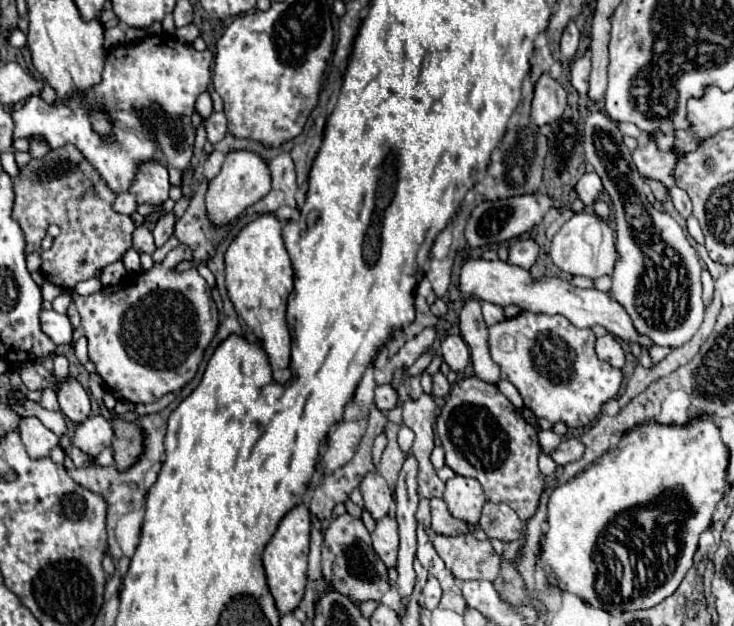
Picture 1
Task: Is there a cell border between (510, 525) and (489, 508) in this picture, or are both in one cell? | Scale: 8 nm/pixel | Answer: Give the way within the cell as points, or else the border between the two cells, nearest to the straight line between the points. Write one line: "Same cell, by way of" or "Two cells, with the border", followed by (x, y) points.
Same cell, by way of (501, 516)

